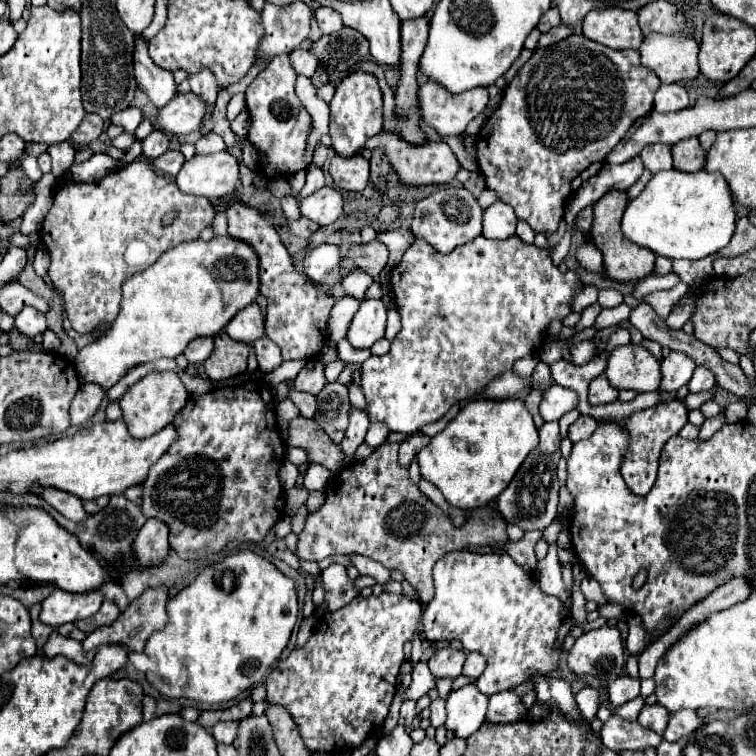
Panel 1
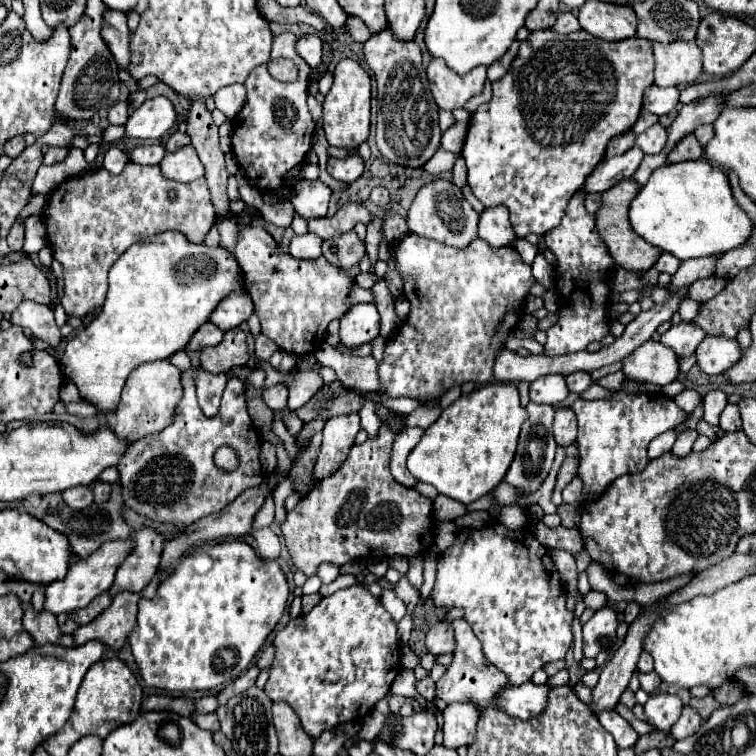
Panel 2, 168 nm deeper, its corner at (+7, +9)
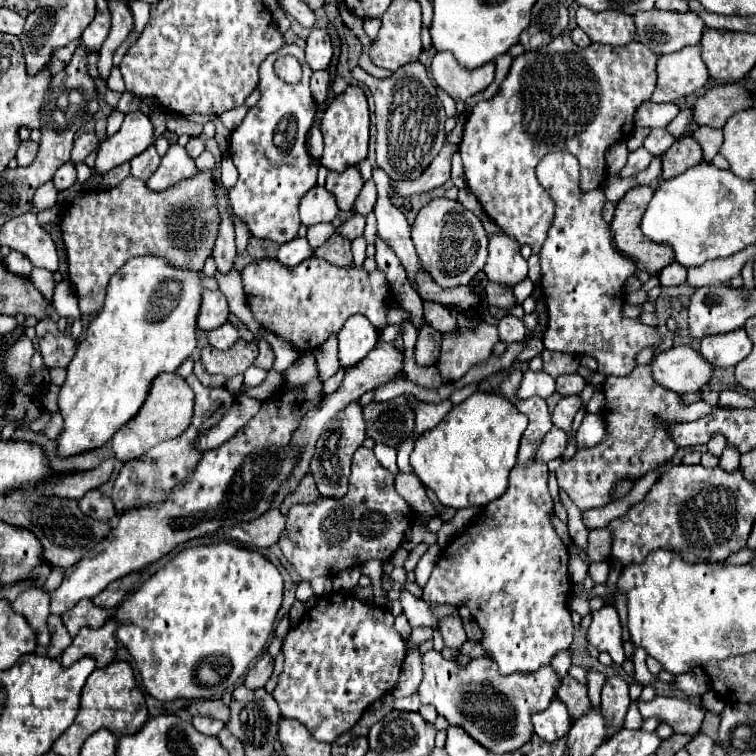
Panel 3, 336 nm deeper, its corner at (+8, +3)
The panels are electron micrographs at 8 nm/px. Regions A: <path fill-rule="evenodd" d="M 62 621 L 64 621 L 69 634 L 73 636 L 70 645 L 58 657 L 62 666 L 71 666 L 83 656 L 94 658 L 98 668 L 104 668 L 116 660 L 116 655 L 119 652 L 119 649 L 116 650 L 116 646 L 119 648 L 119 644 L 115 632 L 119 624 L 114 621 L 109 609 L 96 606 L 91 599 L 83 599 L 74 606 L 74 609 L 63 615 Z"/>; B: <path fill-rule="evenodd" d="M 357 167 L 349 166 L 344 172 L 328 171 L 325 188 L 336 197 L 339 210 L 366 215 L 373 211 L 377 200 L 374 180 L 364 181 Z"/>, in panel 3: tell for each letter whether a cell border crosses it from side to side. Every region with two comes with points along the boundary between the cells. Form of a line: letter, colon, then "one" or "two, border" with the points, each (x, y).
A: two, border (110, 614), (99, 627), (85, 626), (78, 631), (75, 637)
B: two, border (365, 181), (353, 201), (353, 210)

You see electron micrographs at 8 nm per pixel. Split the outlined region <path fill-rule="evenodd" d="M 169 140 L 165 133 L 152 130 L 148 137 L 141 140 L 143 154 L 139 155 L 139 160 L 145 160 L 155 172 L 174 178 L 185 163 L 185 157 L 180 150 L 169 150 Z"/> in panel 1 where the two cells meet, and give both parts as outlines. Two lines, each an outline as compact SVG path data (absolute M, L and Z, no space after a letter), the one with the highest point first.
M152 130L148 137L141 140L142 153L145 157L158 158L169 150L169 136L157 130Z
M168 150L164 155L155 159L142 154L139 155L139 160L145 160L145 163L149 163L155 172L168 178L174 178L180 172L182 164L185 163L185 157L180 150Z

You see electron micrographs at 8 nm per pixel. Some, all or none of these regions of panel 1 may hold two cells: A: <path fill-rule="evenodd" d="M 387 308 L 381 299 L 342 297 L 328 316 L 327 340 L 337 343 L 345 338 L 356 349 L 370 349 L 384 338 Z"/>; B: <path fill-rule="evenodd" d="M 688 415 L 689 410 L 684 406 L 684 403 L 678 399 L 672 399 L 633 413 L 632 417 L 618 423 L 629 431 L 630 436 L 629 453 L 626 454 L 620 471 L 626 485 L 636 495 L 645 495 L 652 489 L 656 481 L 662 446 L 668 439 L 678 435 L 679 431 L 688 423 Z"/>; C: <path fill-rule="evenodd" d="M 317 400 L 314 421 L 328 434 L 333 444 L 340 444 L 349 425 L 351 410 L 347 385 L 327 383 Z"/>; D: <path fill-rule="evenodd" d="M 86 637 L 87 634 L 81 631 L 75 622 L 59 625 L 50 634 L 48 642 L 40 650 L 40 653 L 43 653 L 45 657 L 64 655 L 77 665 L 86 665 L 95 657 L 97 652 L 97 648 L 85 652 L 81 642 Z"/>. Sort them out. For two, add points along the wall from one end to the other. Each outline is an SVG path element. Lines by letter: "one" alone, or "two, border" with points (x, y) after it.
A: two, border (361, 301), (349, 322), (345, 337)
B: one
C: one
D: two, border (54, 630), (63, 636), (69, 636), (80, 642)

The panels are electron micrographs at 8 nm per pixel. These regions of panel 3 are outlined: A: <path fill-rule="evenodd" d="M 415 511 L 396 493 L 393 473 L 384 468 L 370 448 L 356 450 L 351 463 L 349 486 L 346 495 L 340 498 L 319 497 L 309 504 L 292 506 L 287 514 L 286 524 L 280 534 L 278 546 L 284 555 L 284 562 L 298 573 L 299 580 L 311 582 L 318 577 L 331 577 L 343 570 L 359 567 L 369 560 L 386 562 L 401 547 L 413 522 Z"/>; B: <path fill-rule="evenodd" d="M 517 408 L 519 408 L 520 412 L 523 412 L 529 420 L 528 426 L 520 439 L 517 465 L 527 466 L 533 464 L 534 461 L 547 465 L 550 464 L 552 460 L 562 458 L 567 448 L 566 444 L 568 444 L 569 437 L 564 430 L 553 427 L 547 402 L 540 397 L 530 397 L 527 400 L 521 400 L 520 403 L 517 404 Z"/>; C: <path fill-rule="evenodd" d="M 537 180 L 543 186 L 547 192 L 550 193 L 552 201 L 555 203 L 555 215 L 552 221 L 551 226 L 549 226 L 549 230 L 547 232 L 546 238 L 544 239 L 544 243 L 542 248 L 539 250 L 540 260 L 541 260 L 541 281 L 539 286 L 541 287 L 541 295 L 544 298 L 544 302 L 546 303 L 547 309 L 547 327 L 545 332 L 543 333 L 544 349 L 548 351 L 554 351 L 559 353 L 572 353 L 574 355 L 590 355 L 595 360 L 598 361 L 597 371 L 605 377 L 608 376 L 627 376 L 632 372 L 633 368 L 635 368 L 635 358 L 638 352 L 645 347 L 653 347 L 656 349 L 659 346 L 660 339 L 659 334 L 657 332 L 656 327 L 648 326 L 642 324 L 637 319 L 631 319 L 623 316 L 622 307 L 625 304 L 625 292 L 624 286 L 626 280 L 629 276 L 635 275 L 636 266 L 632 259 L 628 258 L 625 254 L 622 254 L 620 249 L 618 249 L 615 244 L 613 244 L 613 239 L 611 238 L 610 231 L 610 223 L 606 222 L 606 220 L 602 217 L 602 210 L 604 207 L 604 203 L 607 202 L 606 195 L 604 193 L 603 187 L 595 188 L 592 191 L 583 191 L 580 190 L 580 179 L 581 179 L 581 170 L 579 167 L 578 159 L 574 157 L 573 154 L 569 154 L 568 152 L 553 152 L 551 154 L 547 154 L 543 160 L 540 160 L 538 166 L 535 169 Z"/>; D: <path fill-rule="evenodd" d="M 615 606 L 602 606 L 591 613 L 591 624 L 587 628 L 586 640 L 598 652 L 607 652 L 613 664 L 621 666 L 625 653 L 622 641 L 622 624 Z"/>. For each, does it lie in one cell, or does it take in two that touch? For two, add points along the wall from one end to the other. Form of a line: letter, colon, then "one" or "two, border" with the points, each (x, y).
A: one
B: two, border (553, 427), (540, 442), (535, 454), (536, 460)
C: one
D: one

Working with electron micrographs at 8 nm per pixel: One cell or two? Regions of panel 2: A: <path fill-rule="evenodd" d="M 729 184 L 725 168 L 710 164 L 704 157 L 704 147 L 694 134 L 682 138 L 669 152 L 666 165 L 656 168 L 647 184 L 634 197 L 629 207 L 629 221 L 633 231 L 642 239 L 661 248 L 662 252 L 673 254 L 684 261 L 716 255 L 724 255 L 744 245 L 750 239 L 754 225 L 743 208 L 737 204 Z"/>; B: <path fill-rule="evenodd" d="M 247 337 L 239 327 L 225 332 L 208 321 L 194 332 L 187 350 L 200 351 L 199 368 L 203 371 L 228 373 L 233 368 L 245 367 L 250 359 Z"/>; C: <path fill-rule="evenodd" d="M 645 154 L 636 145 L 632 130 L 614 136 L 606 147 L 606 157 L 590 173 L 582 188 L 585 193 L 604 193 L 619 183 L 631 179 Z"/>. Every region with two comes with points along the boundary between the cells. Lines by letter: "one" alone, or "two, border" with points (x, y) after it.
A: two, border (703, 157), (701, 156), (696, 160), (666, 164)
B: two, border (225, 332), (218, 344), (203, 347), (199, 350)
C: two, border (635, 145), (623, 153), (606, 157)

